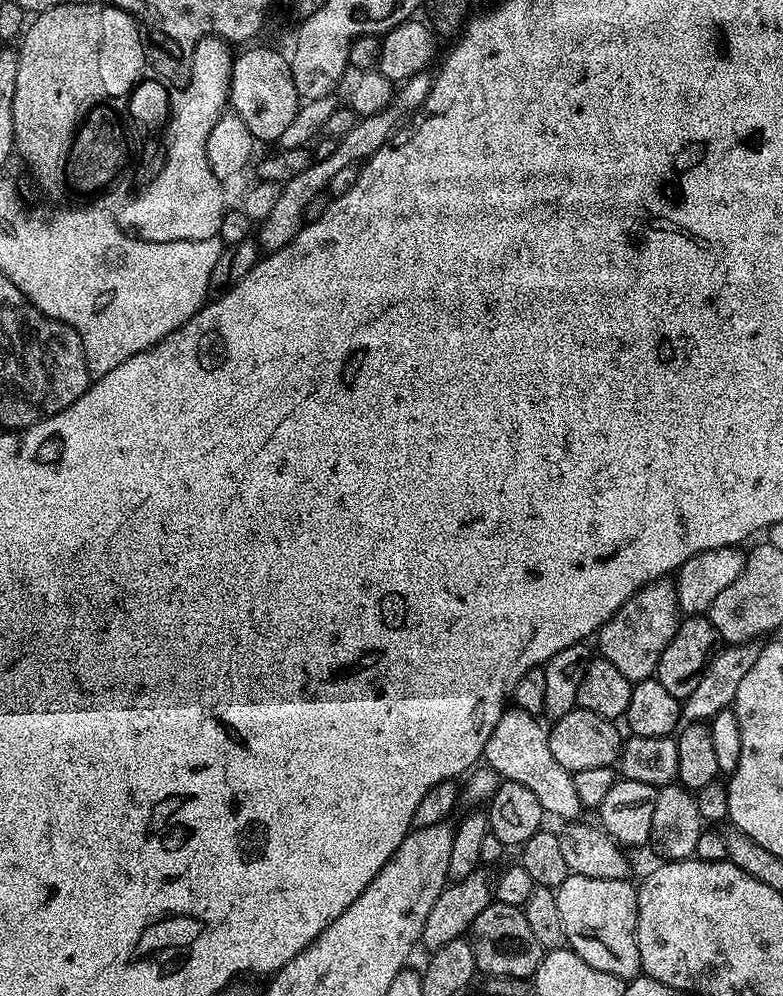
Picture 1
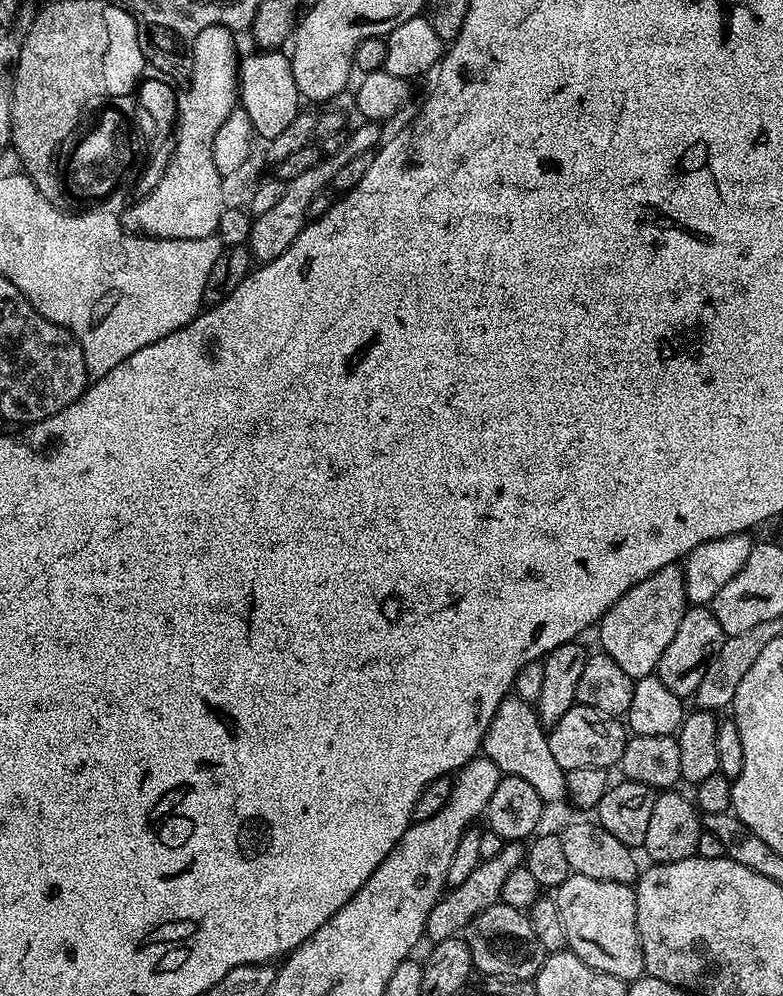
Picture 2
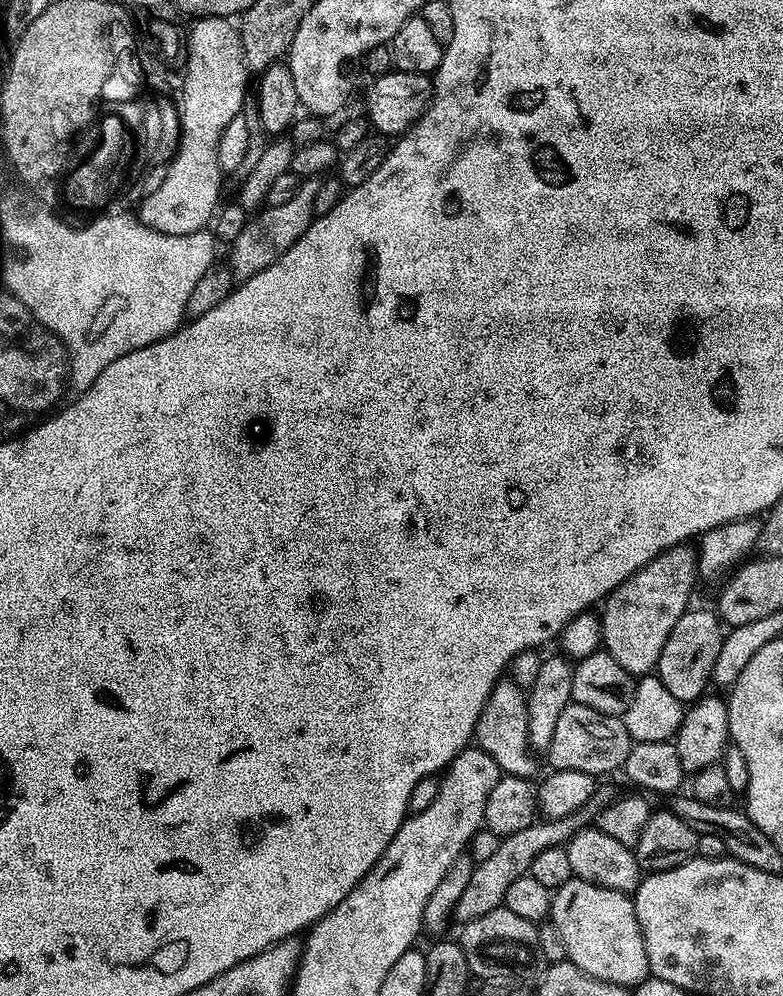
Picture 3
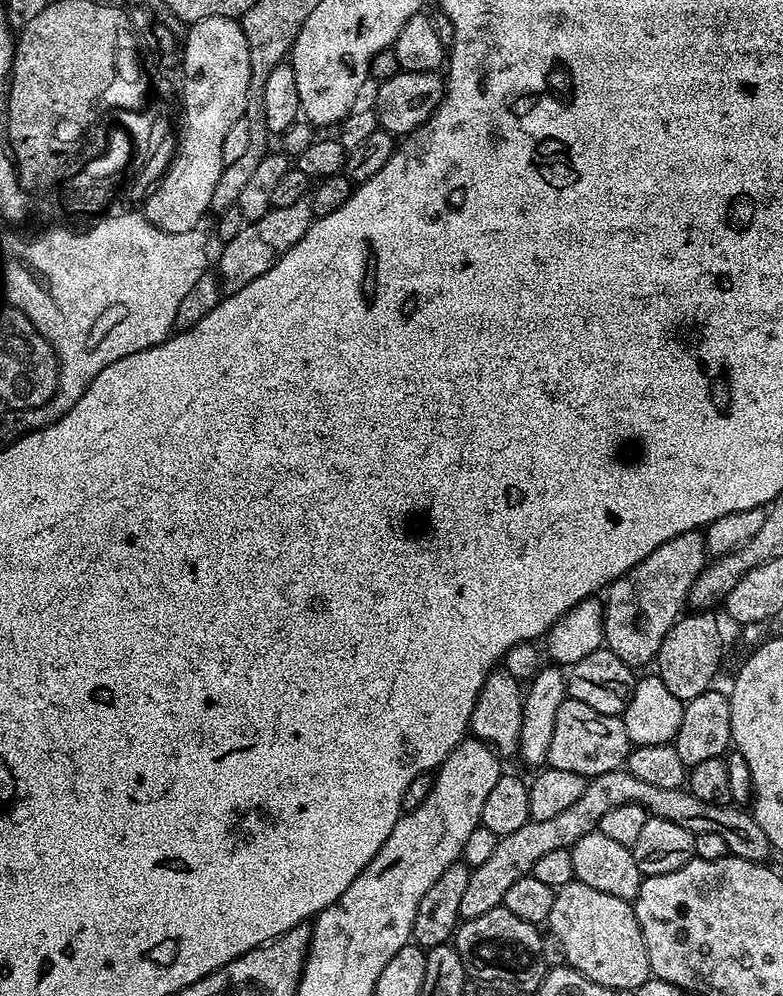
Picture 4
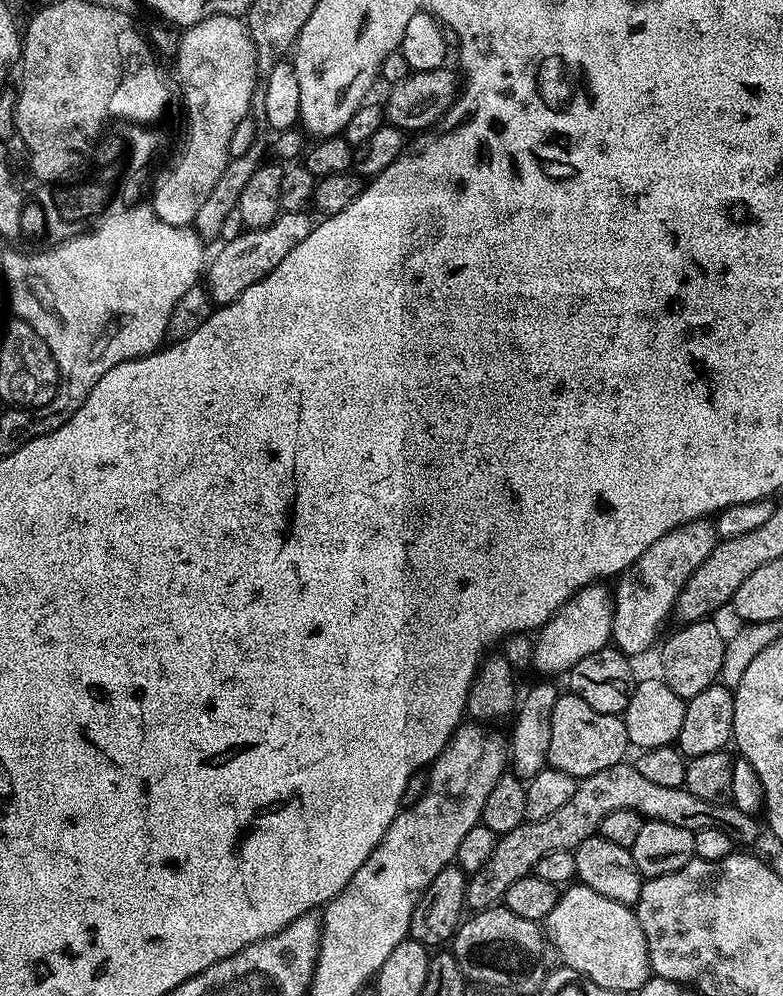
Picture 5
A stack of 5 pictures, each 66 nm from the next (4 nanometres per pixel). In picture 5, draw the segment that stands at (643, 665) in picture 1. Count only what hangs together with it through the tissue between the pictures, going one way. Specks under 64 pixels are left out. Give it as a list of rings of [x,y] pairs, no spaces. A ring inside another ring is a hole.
[[[711,519],[691,520],[662,534],[650,550],[642,553],[625,572],[621,572],[615,581],[616,588],[614,584],[611,643],[629,658],[642,655],[655,642],[664,619],[673,615],[676,600],[690,574],[706,562],[717,543],[716,525]]]

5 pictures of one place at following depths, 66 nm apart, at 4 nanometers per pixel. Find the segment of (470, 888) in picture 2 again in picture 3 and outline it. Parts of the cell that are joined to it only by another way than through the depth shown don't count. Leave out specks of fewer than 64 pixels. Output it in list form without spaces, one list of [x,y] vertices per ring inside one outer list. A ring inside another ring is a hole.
[[[567,816],[561,820],[545,819],[543,822],[526,824],[509,831],[512,833],[501,839],[498,850],[494,850],[492,857],[479,861],[473,867],[470,882],[466,885],[466,890],[463,891],[462,895],[458,897],[458,904],[452,910],[453,917],[456,920],[460,919],[459,923],[461,925],[465,925],[469,924],[474,918],[482,918],[482,914],[490,914],[490,910],[501,907],[508,887],[512,883],[518,882],[518,878],[528,875],[530,862],[534,862],[534,858],[542,850],[567,845],[577,827],[577,817]]]

